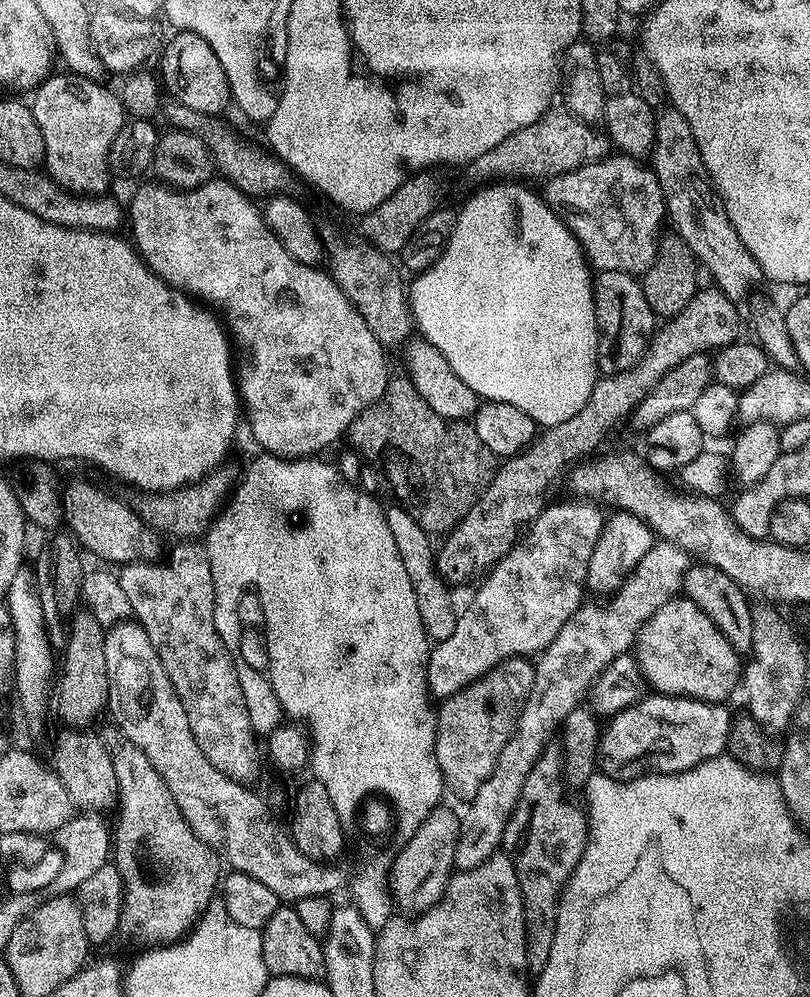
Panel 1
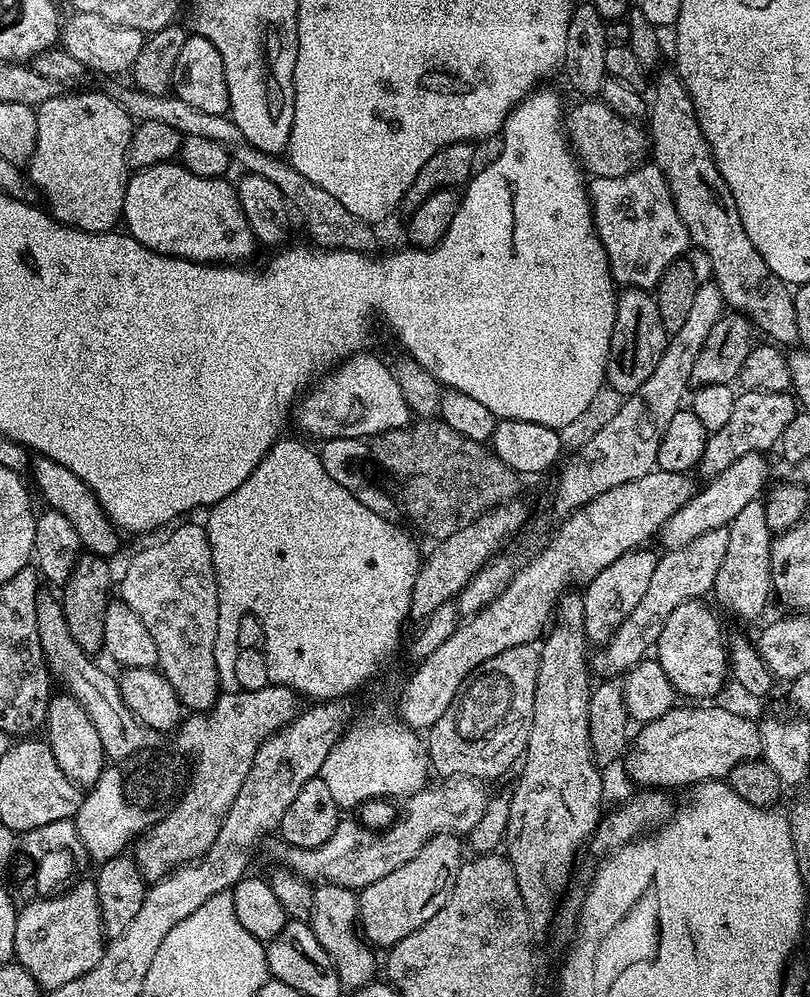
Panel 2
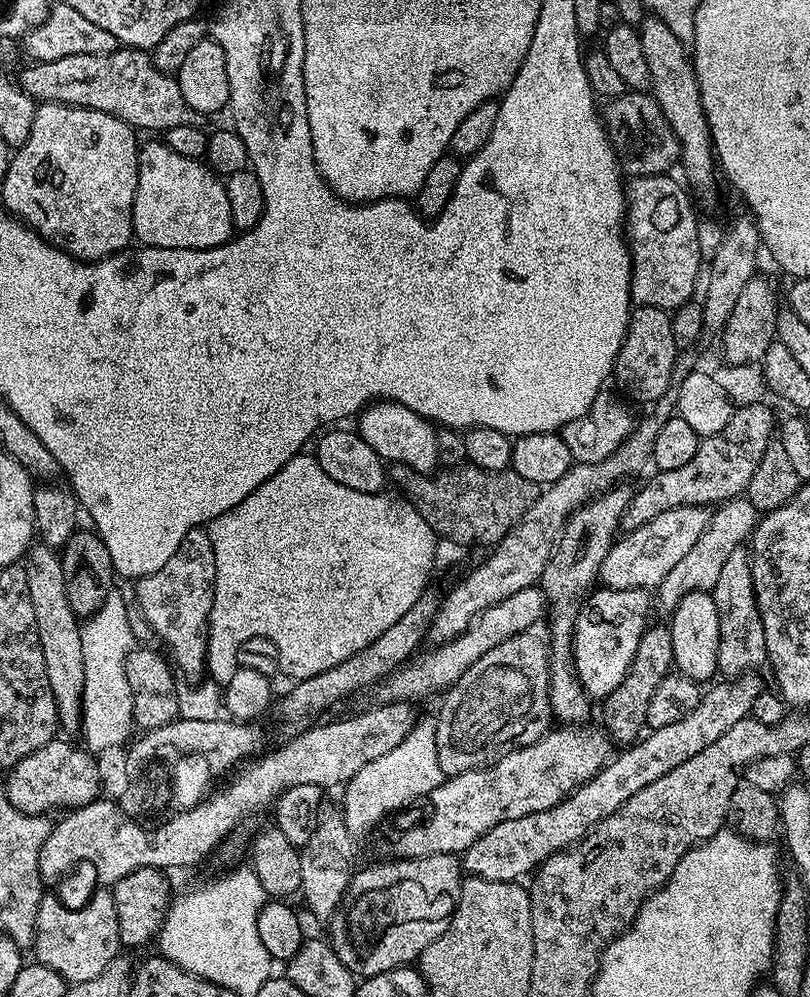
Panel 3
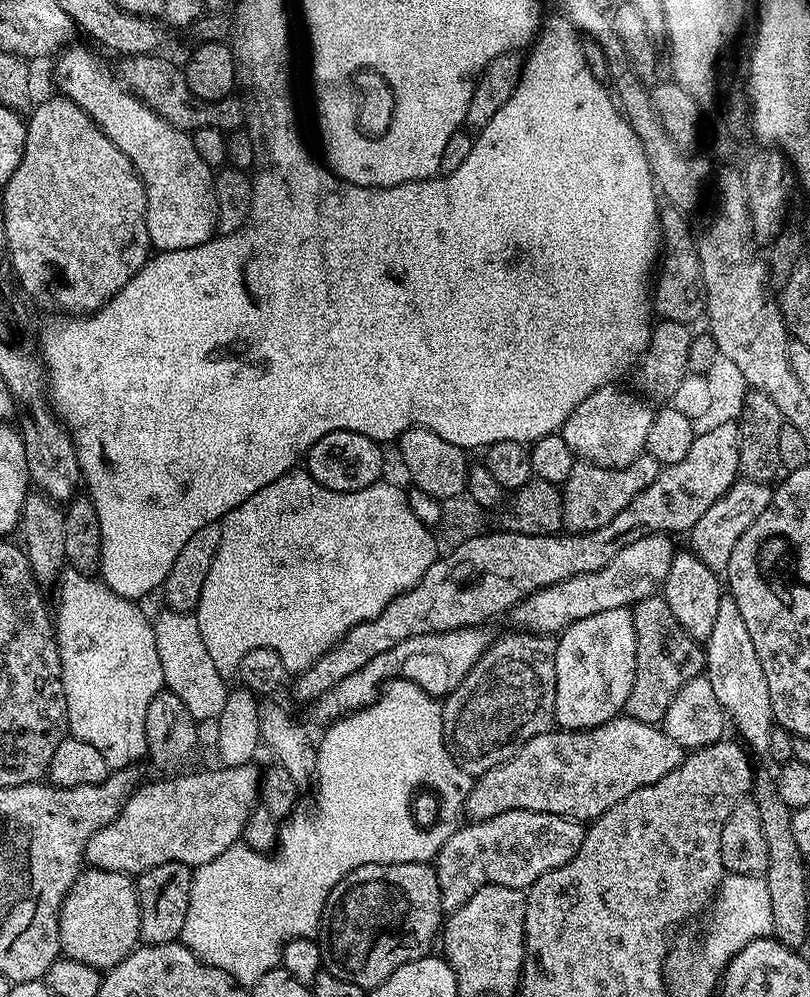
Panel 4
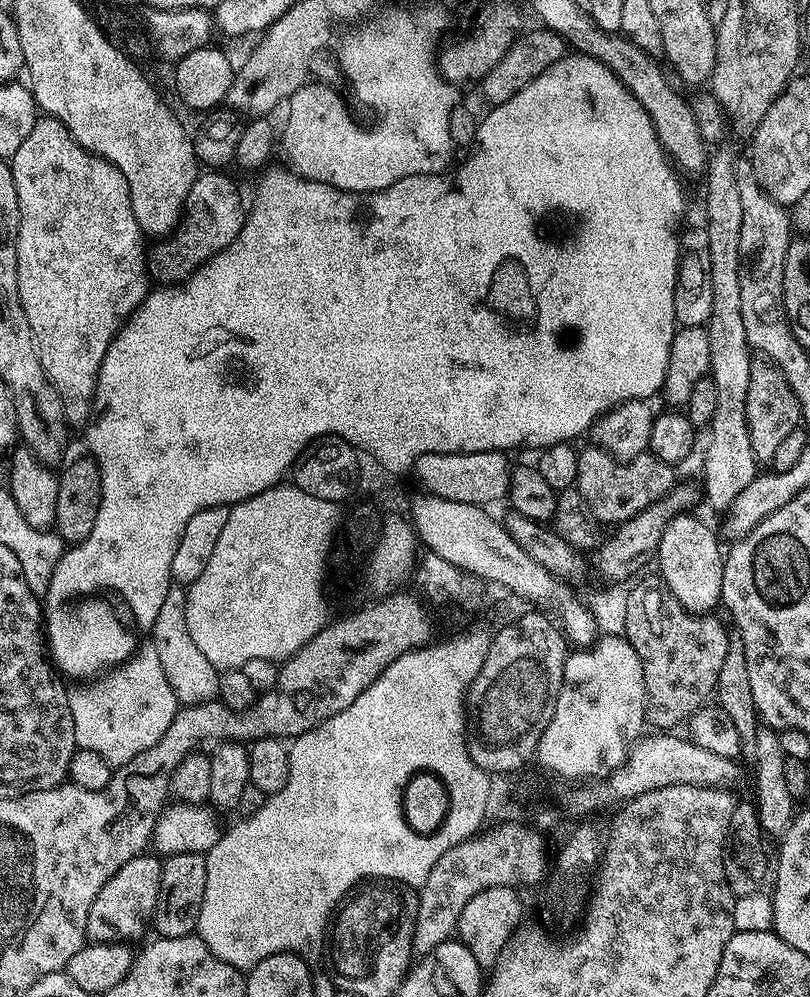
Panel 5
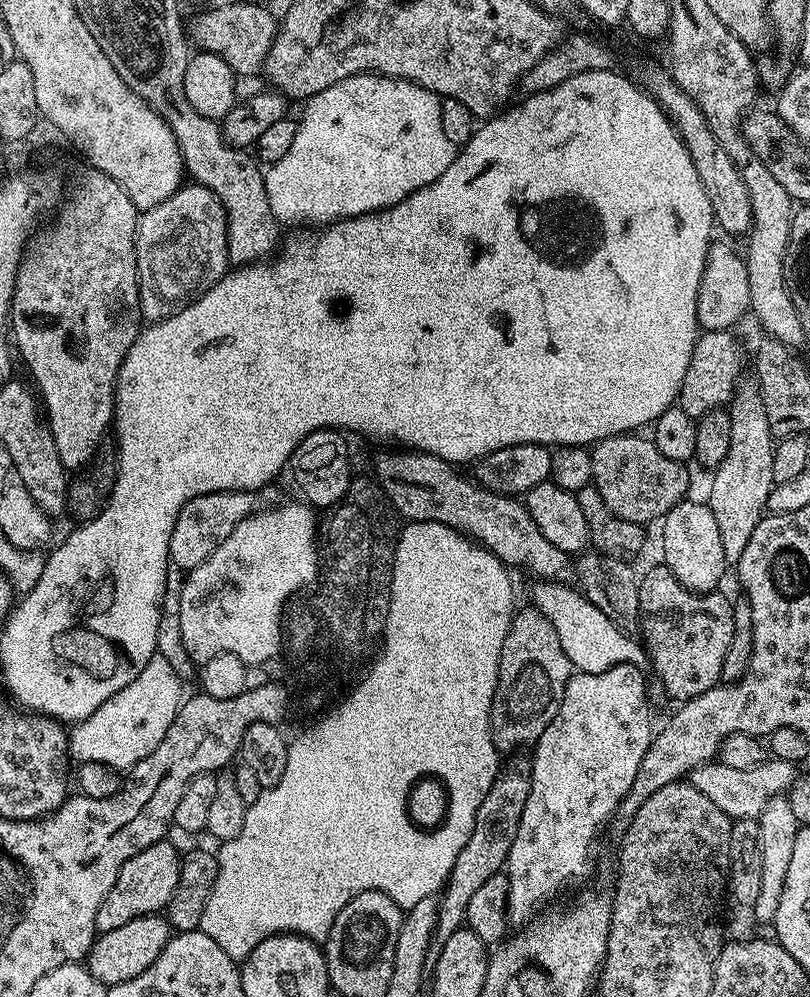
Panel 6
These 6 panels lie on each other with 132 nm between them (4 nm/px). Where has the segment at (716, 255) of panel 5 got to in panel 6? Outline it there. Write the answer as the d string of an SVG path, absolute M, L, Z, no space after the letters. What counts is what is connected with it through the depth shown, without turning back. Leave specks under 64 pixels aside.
M744 382L737 387L728 417L730 450L726 450L726 458L722 458L722 462L711 473L712 489L708 492L706 503L714 514L714 522L718 522L724 563L734 566L742 558L742 550L746 550L746 542L750 542L754 526L758 526L758 522L766 515L768 499L776 484L774 478L776 444L770 430L770 422L766 422L764 403L755 383Z

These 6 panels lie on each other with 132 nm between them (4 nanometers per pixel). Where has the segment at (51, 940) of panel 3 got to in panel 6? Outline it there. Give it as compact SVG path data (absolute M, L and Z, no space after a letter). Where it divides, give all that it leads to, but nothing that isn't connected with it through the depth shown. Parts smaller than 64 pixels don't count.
M167 839L159 840L154 846L134 854L126 866L118 874L118 882L106 894L102 906L98 906L96 919L97 933L118 930L118 926L126 926L126 922L134 922L139 916L155 916L167 909L170 898L178 886L178 874L182 859L181 849L168 844Z

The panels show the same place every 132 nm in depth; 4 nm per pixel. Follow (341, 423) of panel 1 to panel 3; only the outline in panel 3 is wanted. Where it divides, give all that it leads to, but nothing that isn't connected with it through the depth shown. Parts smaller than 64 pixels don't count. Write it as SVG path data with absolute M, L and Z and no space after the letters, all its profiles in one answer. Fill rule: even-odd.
M159 139L149 140L152 140L149 144L139 145L140 173L132 207L135 239L149 248L216 248L233 239L225 181L207 163L182 158L182 154L172 152ZM384 398L379 402L369 403L364 411L359 413L359 420L360 425L358 425L358 431L360 437L363 440L367 440L368 445L375 452L379 452L381 457L387 458L392 464L404 464L417 474L432 474L437 471L439 454L439 442L436 441L437 429L429 421L425 420L424 417L419 416L414 410L410 410L406 406L396 403L395 400Z

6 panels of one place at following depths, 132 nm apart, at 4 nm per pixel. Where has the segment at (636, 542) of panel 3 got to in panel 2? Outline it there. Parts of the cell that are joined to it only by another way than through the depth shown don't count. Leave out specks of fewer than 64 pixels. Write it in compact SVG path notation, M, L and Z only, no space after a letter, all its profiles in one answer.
M758 452L738 456L734 466L726 466L726 470L717 472L711 477L707 481L708 485L705 488L703 485L690 498L690 502L682 506L682 510L678 510L676 514L670 514L668 521L660 528L658 540L664 543L663 547L681 548L710 530L727 528L734 518L738 518L738 514L744 507L750 506L750 502L760 500L769 483L767 482L768 464L764 459L765 457Z

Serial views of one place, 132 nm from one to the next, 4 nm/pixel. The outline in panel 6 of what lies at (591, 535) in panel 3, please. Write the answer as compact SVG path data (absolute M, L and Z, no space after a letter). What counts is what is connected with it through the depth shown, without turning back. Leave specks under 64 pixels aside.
M625 434L622 436L611 436L600 440L591 449L592 453L592 483L596 485L598 494L602 494L602 502L618 518L626 518L630 522L641 526L648 526L651 520L659 521L670 509L689 495L688 472L683 463L674 458L666 458L658 450L658 446L647 435Z

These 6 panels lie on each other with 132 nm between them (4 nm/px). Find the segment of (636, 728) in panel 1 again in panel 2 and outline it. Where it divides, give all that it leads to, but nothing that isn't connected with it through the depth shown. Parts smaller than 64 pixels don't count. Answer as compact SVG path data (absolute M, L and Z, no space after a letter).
M674 706L666 714L662 714L662 718L651 720L649 724L643 725L639 729L640 733L635 733L634 743L629 747L626 755L623 757L622 765L628 771L628 776L634 783L640 784L636 786L643 786L648 790L673 790L672 788L684 788L695 786L705 782L720 782L723 781L730 774L730 770L734 770L736 764L742 763L744 760L754 760L761 755L762 749L760 746L760 730L757 721L754 719L747 720L744 716L739 716L736 712L731 712L728 708L680 708L681 706Z

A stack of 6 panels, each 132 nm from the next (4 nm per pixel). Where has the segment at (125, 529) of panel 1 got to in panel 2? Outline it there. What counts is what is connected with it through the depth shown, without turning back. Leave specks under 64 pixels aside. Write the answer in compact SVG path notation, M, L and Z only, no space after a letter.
M37 455L30 464L31 483L40 487L40 492L44 495L44 500L51 511L70 518L70 526L74 526L74 531L78 533L81 545L95 556L112 558L116 552L116 536L118 529L112 520L102 510L102 506L97 502L96 496L78 478L78 474L71 472L66 466L54 462L50 458Z

